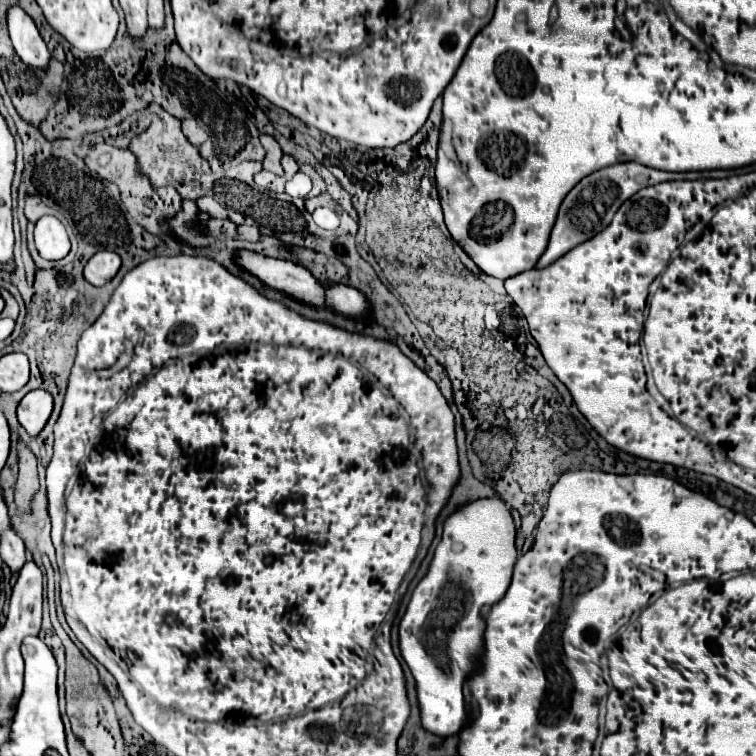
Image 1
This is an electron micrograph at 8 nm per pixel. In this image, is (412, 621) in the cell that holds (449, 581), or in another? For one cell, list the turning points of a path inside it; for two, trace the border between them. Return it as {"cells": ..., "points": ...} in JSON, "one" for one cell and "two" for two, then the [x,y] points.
{"cells":"one","points":[[434,603]]}

